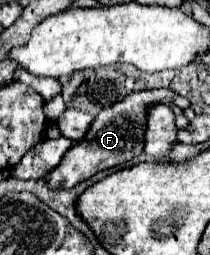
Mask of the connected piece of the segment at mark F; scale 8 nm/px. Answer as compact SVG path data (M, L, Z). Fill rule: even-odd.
M161 88L161 90L145 90L145 92L133 92L125 96L123 100L115 102L109 108L103 108L97 118L93 120L85 140L75 142L67 156L61 160L59 168L47 176L47 182L53 188L73 188L77 182L91 178L99 170L113 168L117 164L125 162L125 156L137 156L143 152L143 136L147 130L147 108L155 104L171 104L177 94L173 90Z

